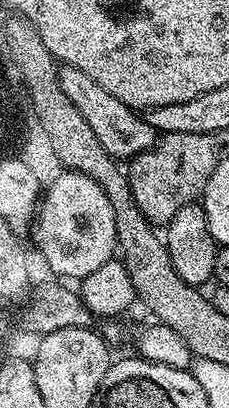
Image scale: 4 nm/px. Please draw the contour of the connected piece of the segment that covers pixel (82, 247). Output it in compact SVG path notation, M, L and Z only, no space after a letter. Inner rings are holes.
M61 172L53 183L44 187L31 226L33 242L41 258L65 278L86 278L95 268L103 268L118 249L115 212L111 200L97 181L80 172Z

